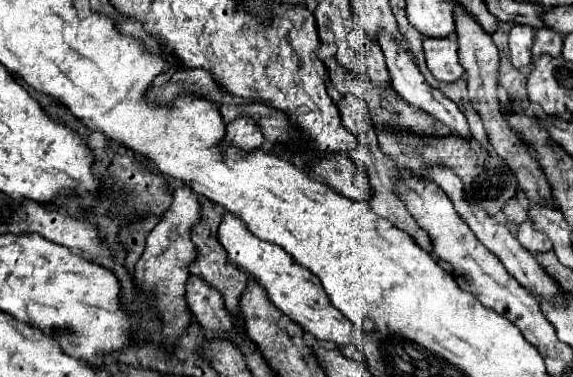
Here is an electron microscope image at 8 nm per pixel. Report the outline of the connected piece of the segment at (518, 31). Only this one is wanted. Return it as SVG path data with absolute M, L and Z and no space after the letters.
M513 25L509 33L509 51L511 51L511 63L521 69L531 63L531 43L535 41L535 29Z

